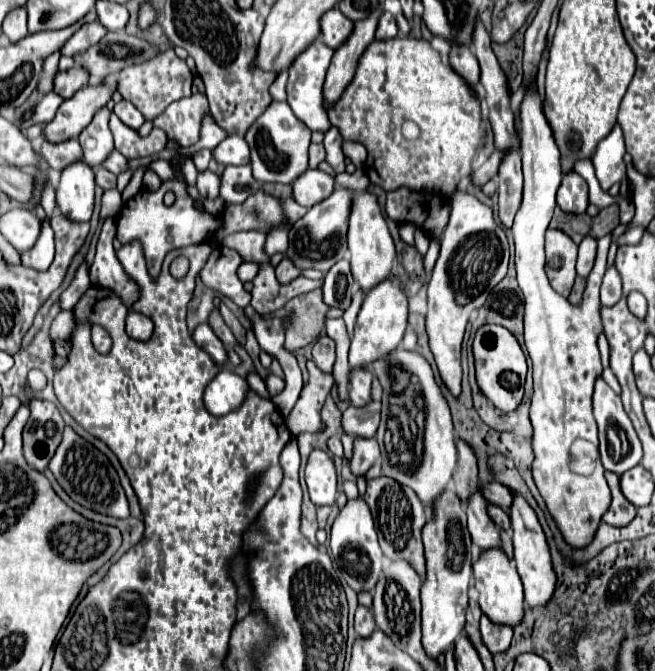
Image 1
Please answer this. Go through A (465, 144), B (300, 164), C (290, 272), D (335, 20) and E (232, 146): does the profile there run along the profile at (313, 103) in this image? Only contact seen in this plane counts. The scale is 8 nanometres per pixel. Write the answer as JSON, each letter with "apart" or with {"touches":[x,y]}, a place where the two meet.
{"A":{"touches":[328,117]},"B":{"touches":[297,116]},"C":"apart","D":{"touches":[326,44]},"E":"apart"}

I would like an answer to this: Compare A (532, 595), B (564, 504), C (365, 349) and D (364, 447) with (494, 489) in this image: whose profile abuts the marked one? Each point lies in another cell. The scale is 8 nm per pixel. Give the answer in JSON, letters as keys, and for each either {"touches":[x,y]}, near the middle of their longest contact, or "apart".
{"A":{"touches":[512,499]},"B":"apart","C":"apart","D":"apart"}

